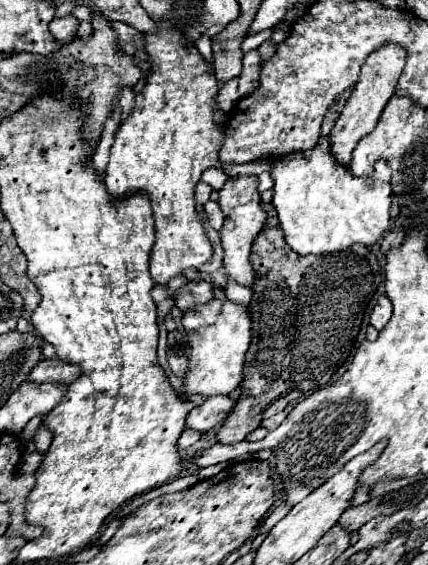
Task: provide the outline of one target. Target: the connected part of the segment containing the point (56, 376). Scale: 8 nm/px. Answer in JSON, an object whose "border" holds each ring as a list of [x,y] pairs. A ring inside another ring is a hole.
{"border":[[[50,358],[50,360],[40,360],[38,366],[34,366],[34,370],[30,372],[28,380],[32,380],[32,382],[60,382],[60,384],[68,386],[80,374],[82,374],[80,366],[62,362],[58,358]]]}

